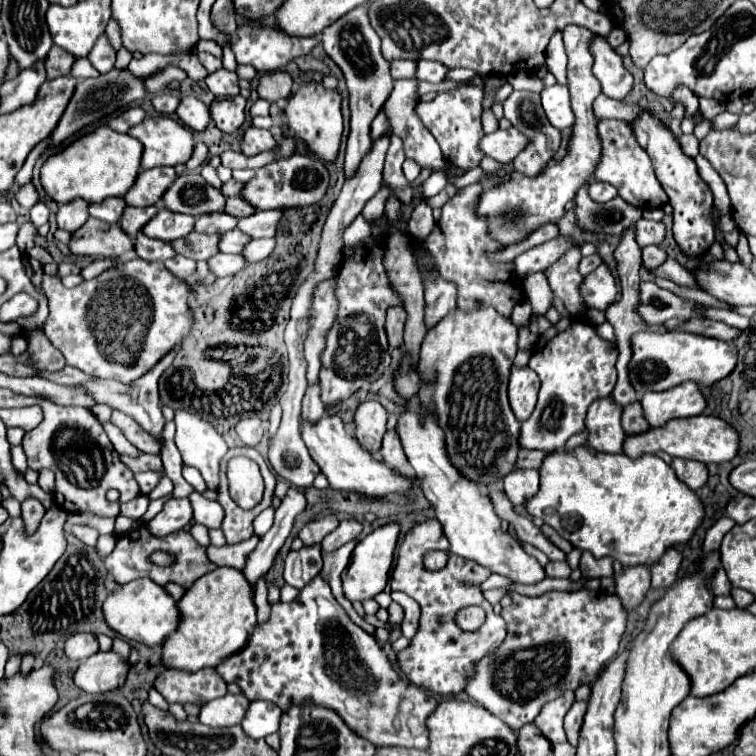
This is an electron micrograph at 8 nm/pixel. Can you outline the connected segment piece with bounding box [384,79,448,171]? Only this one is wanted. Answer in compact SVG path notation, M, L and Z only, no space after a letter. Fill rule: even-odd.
M398 79L398 81L394 81L394 91L390 93L390 97L388 97L386 105L384 105L384 111L386 111L386 115L388 115L390 123L392 123L392 131L404 139L406 157L414 159L422 167L432 167L434 171L444 171L444 167L448 163L444 161L442 151L440 151L436 139L432 137L432 133L424 127L424 123L416 115L416 105L418 103L420 103L418 81L416 79Z

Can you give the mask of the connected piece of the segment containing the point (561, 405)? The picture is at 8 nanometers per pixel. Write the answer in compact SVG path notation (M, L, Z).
M562 319L536 343L528 367L538 373L542 387L532 415L520 423L520 449L558 451L566 441L584 431L590 403L612 393L616 383L616 349L600 339L582 319Z

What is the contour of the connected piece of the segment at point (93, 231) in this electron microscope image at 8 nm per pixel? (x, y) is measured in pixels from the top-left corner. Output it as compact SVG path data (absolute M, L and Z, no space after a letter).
M88 219L78 233L72 233L70 251L86 257L120 257L134 249L130 235L120 225L102 223L100 219Z

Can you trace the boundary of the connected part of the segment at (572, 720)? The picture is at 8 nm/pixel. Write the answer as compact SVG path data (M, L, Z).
M576 701L564 717L564 731L566 731L570 745L578 743L578 733L580 733L580 727L582 727L584 713L586 713L586 701Z

